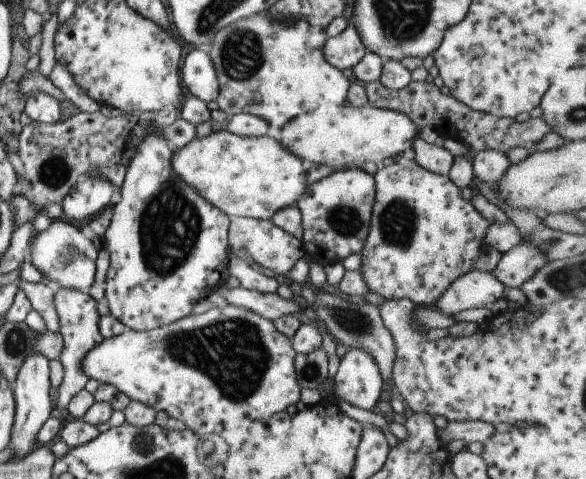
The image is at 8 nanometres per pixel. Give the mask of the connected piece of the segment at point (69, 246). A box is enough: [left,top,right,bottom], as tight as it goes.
[27,219,99,292]

